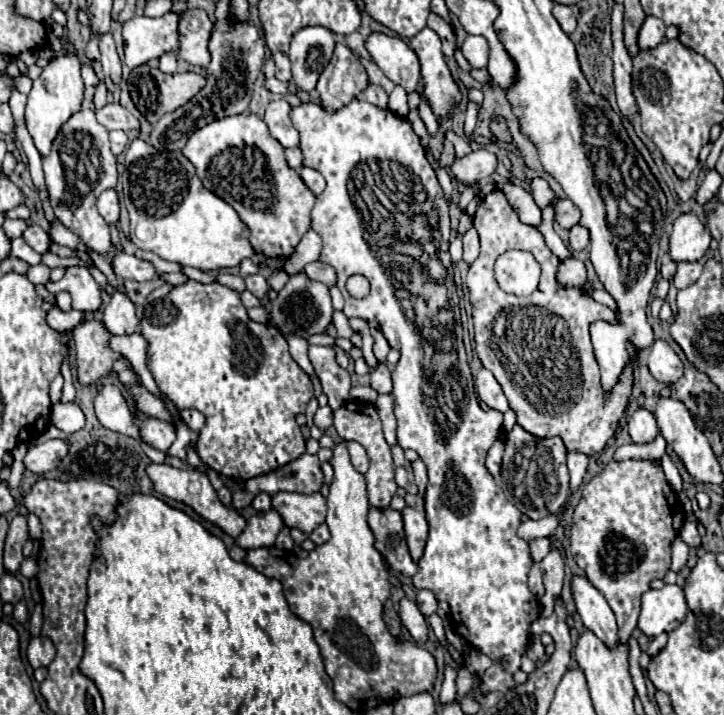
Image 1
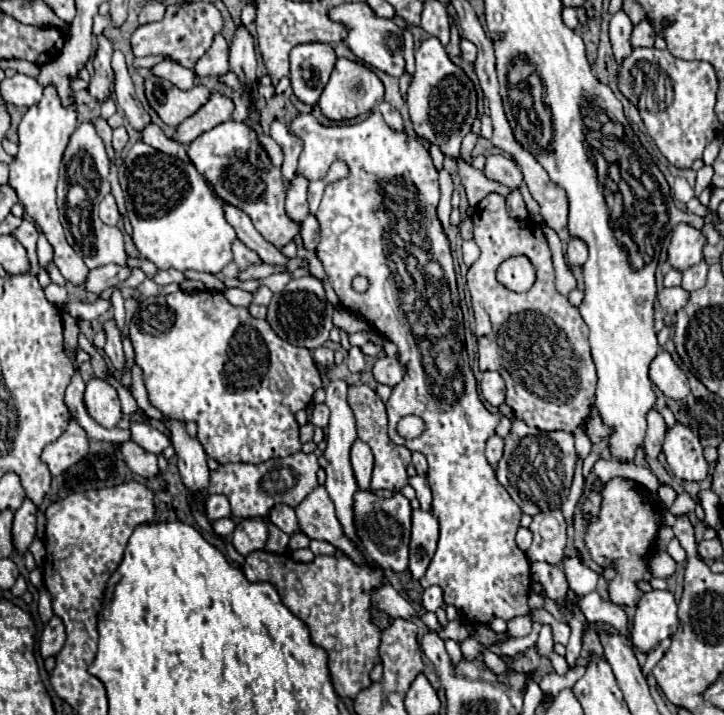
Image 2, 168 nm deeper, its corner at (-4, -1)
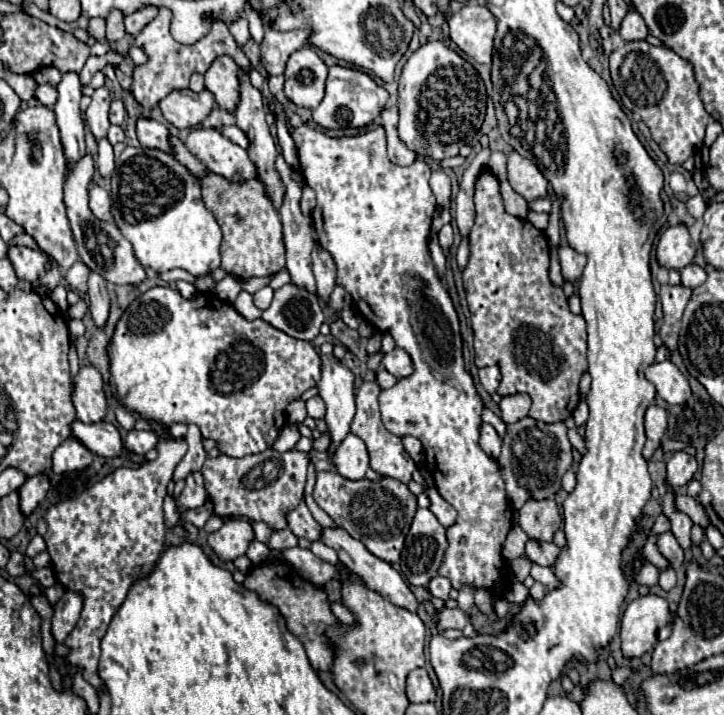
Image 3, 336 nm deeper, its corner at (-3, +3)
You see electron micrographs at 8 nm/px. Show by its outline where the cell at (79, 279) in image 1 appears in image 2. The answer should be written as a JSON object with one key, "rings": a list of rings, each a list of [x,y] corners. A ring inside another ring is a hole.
{"rings":[[[48,85],[44,89],[42,101],[38,105],[32,105],[20,121],[18,153],[16,153],[14,161],[10,163],[10,181],[8,183],[16,191],[18,201],[24,207],[26,215],[34,219],[36,227],[46,235],[46,239],[54,247],[54,265],[60,269],[64,279],[82,285],[88,275],[88,267],[66,241],[64,229],[60,223],[60,215],[58,215],[58,205],[56,205],[58,169],[60,169],[64,149],[66,149],[68,139],[74,129],[76,129],[76,107],[72,105],[70,109],[64,109],[58,99],[56,89],[52,85]]]}

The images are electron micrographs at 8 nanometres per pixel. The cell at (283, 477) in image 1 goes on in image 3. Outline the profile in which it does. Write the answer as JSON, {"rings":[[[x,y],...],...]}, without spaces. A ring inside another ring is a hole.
{"rings":[[[267,449],[259,455],[247,455],[241,459],[227,455],[207,459],[201,473],[205,477],[207,495],[213,499],[215,511],[219,515],[247,517],[249,521],[265,521],[269,527],[279,531],[287,527],[287,511],[293,511],[303,499],[309,461],[311,455],[297,449],[285,453]]]}

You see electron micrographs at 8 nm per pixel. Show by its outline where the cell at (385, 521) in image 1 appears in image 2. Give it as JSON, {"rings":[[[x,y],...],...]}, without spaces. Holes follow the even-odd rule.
{"rings":[[[356,491],[352,509],[354,509],[356,537],[360,545],[364,547],[366,555],[382,569],[406,571],[408,569],[408,543],[410,543],[410,517],[412,517],[410,501],[402,493],[394,493],[394,497],[384,499],[384,497],[374,495],[372,491]]]}

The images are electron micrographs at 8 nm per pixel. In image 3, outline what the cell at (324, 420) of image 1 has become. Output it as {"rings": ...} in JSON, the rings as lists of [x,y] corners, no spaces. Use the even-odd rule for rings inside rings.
{"rings":[[[319,395],[307,401],[307,413],[313,419],[323,419],[325,417],[325,403],[323,403],[323,399]]]}

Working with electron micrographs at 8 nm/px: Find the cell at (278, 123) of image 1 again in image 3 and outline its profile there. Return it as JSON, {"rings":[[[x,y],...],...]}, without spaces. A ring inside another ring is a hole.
{"rings":[[[281,153],[277,155],[275,167],[277,167],[277,173],[281,177],[281,183],[285,185],[279,215],[281,215],[281,221],[283,221],[283,239],[285,239],[285,249],[287,249],[287,271],[291,275],[291,283],[301,285],[301,287],[311,287],[311,291],[315,291],[315,277],[313,277],[313,271],[311,271],[311,249],[315,247],[315,229],[311,227],[311,221],[303,217],[301,207],[299,207],[301,185],[293,179],[293,169],[285,163]]]}

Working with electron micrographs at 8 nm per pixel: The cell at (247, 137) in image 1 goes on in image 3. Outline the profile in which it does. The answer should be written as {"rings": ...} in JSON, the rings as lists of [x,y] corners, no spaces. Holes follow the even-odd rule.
{"rings":[[[193,129],[185,145],[209,167],[211,173],[221,175],[231,183],[243,183],[259,177],[247,149],[241,149],[217,129]]]}

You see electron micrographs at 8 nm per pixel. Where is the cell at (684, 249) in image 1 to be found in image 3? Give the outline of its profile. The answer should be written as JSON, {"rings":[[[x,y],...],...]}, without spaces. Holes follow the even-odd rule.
{"rings":[[[679,223],[679,225],[669,227],[661,235],[655,255],[657,255],[659,265],[663,265],[663,267],[683,269],[693,261],[695,251],[697,251],[697,245],[693,243],[689,229],[683,223]]]}

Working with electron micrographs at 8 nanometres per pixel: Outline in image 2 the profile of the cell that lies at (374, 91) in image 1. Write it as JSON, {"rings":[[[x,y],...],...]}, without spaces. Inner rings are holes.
{"rings":[[[380,101],[378,103],[378,111],[382,113],[382,117],[384,117],[384,121],[394,129],[394,131],[402,131],[404,129],[404,125],[402,125],[402,117],[400,117],[400,113],[390,105],[390,103],[386,103],[386,101]]]}

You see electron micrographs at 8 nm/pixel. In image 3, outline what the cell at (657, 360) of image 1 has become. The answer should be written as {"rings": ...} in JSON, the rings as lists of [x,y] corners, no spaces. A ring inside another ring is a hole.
{"rings":[[[669,359],[649,365],[645,369],[645,377],[655,385],[657,395],[669,405],[683,405],[691,397],[687,377]]]}

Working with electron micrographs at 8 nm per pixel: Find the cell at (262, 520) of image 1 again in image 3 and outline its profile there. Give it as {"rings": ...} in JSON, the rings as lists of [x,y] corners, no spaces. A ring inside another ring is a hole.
{"rings":[[[231,519],[219,531],[209,535],[209,545],[223,561],[233,561],[235,557],[245,555],[253,539],[253,527],[247,519]]]}

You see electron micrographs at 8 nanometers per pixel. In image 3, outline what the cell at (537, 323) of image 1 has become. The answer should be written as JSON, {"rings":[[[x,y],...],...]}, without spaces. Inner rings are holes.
{"rings":[[[483,173],[479,175],[477,183],[475,183],[475,209],[477,209],[477,217],[475,217],[475,225],[471,227],[469,233],[469,241],[471,241],[471,257],[469,263],[463,271],[463,285],[465,285],[465,293],[467,293],[467,303],[469,303],[469,311],[471,311],[471,327],[473,327],[473,335],[475,335],[475,365],[487,367],[487,365],[497,365],[501,369],[501,385],[497,389],[497,393],[501,397],[509,397],[515,393],[527,393],[531,397],[531,409],[529,409],[529,417],[533,417],[535,421],[543,421],[543,423],[559,423],[565,421],[567,417],[573,415],[577,403],[579,403],[579,381],[581,375],[587,373],[587,331],[585,331],[585,319],[581,315],[571,313],[569,305],[567,305],[567,297],[563,293],[563,289],[559,285],[553,285],[549,279],[549,243],[543,231],[539,231],[537,227],[533,227],[533,223],[525,221],[525,219],[517,219],[513,215],[509,215],[501,203],[501,193],[499,193],[499,183],[497,177],[493,173]]]}

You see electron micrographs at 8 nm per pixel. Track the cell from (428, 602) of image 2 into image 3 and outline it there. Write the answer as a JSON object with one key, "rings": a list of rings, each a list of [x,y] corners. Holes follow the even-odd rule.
{"rings":[[[433,577],[427,587],[429,587],[431,597],[439,597],[439,599],[443,599],[443,601],[449,599],[449,591],[451,591],[449,579],[445,579],[445,577]]]}

